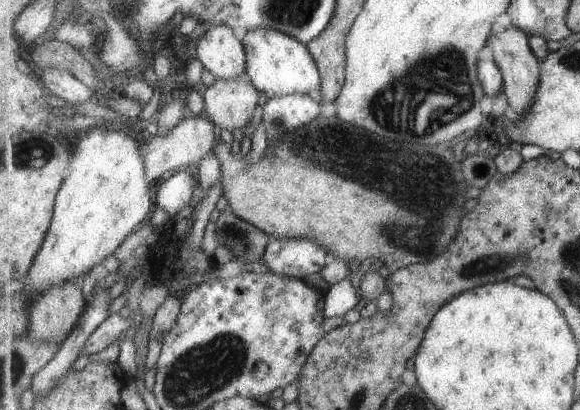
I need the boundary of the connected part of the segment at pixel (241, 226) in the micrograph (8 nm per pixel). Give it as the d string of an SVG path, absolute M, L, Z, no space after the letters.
M227 205L216 221L216 241L232 252L232 259L254 263L262 259L272 239L264 230L235 214Z

